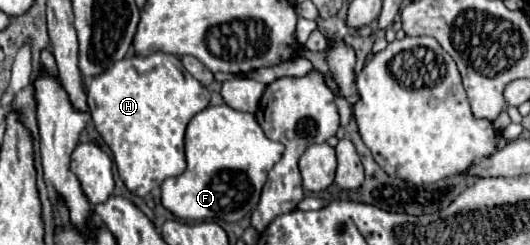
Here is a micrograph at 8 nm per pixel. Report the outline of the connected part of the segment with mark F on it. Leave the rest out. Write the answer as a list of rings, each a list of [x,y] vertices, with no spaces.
[[[209,105],[187,125],[187,169],[177,177],[165,179],[161,203],[173,215],[187,221],[241,221],[255,209],[267,171],[279,161],[281,153],[283,145],[265,137],[255,115],[231,109],[229,105]]]

